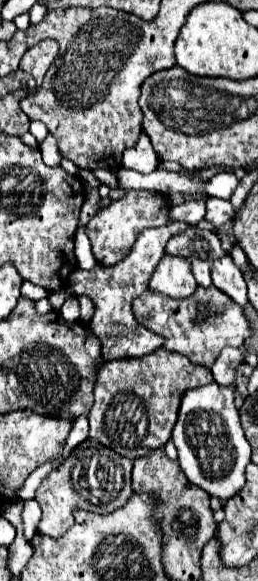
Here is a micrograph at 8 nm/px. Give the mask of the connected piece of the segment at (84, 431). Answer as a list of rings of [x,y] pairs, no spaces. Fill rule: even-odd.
[[[80,415],[74,421],[74,427],[72,427],[70,435],[68,435],[68,443],[66,443],[66,449],[64,449],[64,455],[62,457],[66,457],[68,451],[72,451],[72,447],[78,445],[78,443],[82,443],[86,437],[88,437],[88,417],[86,415]]]

